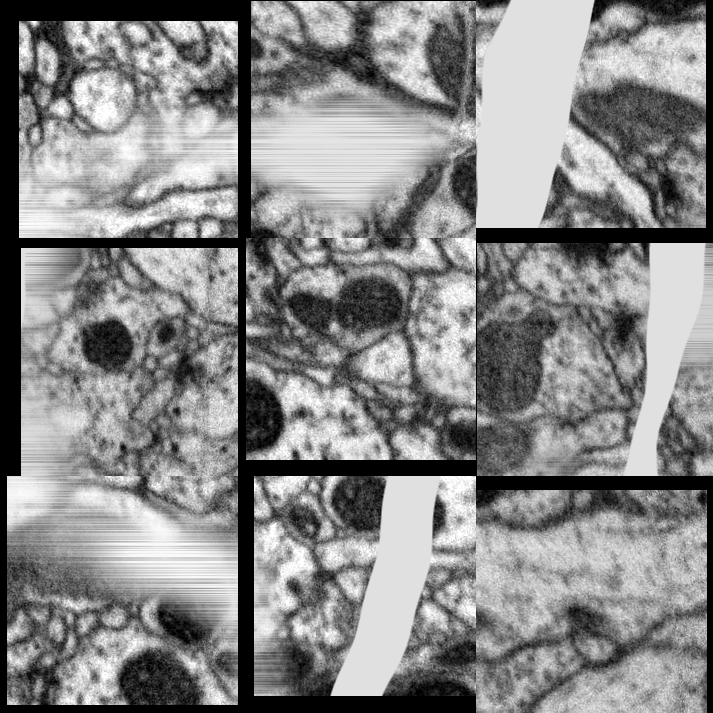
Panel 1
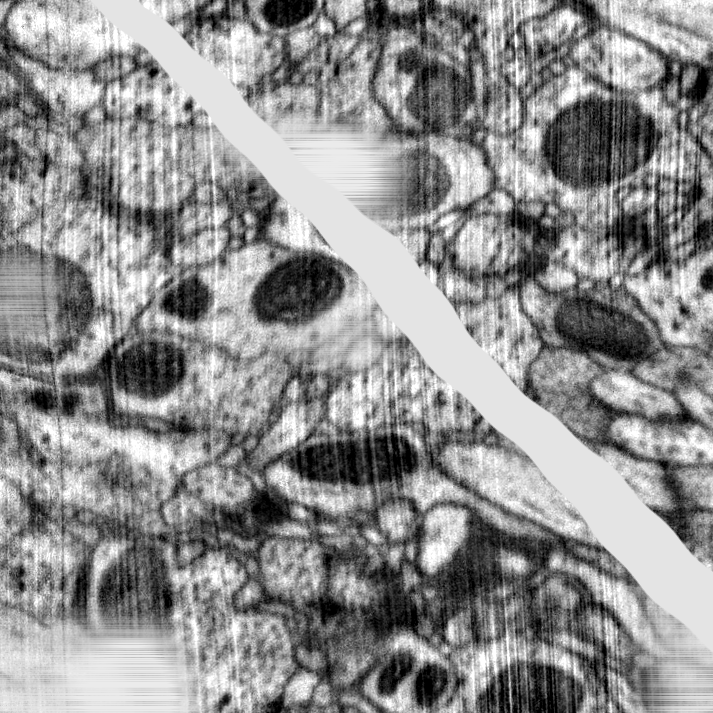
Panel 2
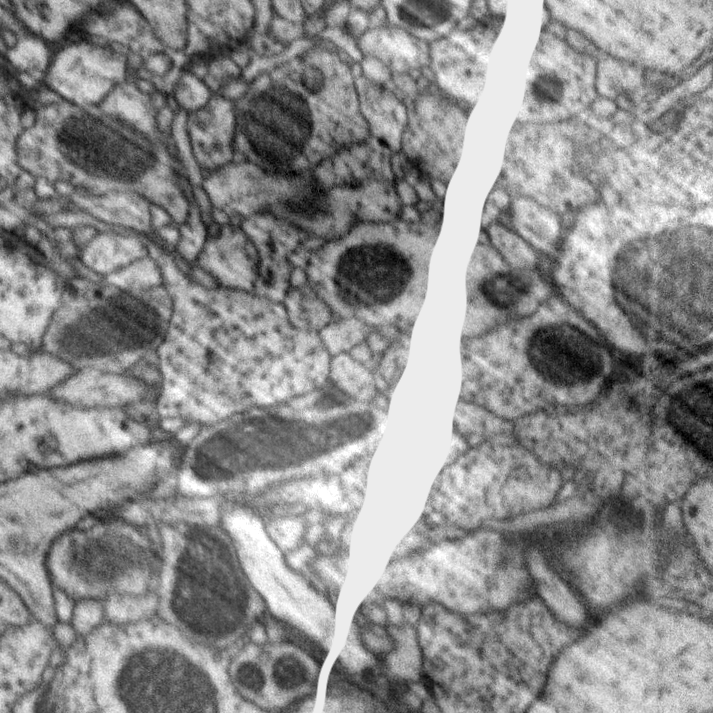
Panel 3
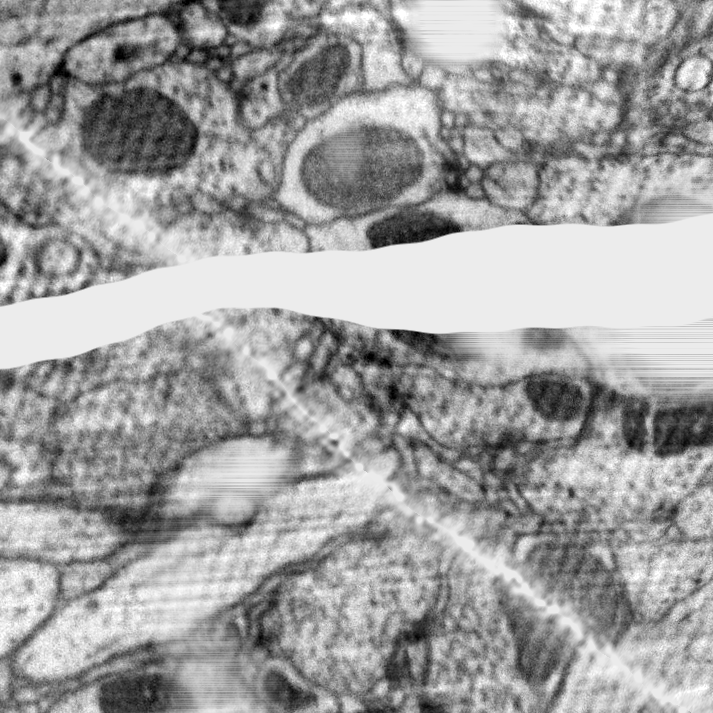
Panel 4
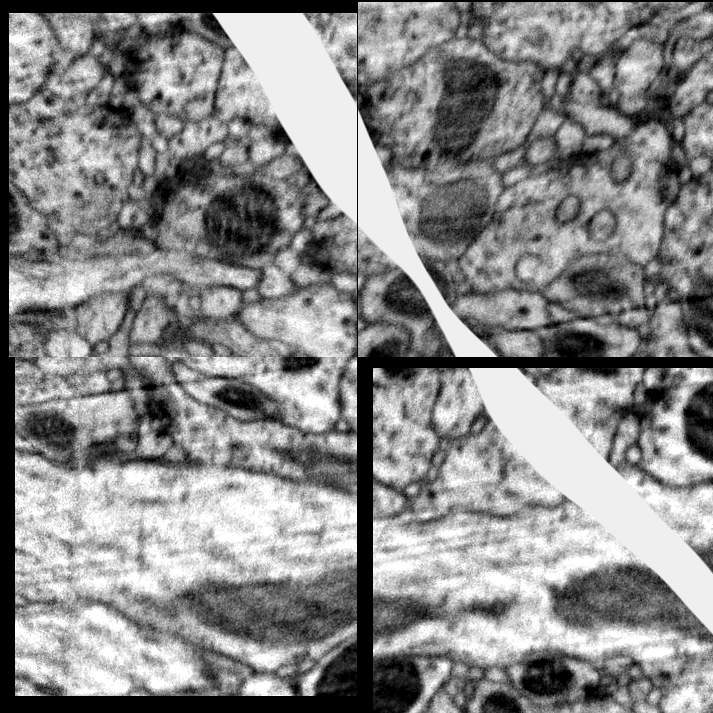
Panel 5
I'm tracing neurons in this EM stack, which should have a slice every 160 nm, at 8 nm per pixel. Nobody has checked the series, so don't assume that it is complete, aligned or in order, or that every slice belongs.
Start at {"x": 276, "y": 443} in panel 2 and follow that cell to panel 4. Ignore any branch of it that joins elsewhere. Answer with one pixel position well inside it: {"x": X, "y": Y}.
{"x": 428, "y": 467}

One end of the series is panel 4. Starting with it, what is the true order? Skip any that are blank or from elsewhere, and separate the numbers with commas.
4, 2, 3, 1, 5

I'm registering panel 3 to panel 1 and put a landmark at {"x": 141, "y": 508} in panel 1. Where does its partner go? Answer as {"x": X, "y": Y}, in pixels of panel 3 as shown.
{"x": 137, "y": 515}

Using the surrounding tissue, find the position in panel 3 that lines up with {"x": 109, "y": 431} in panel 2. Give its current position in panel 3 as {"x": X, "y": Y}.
{"x": 597, "y": 415}

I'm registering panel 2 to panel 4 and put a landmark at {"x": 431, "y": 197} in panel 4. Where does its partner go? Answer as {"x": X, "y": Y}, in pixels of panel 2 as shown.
{"x": 275, "y": 248}

